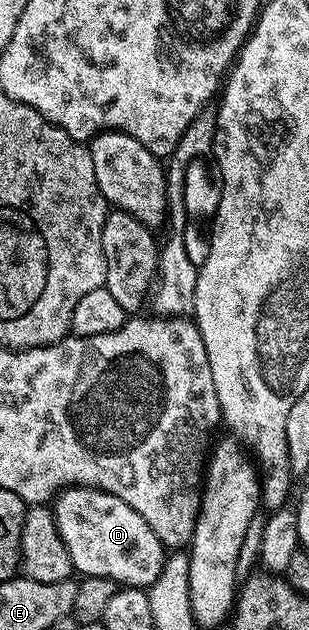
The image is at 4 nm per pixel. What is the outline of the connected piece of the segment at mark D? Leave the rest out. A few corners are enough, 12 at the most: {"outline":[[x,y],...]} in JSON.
{"outline":[[124,499],[52,501],[75,570],[148,587],[168,553]]}

